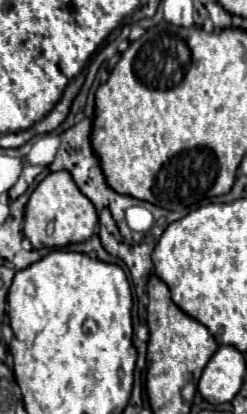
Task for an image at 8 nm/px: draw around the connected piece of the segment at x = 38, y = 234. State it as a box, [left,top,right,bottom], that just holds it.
[23,171,99,249]

